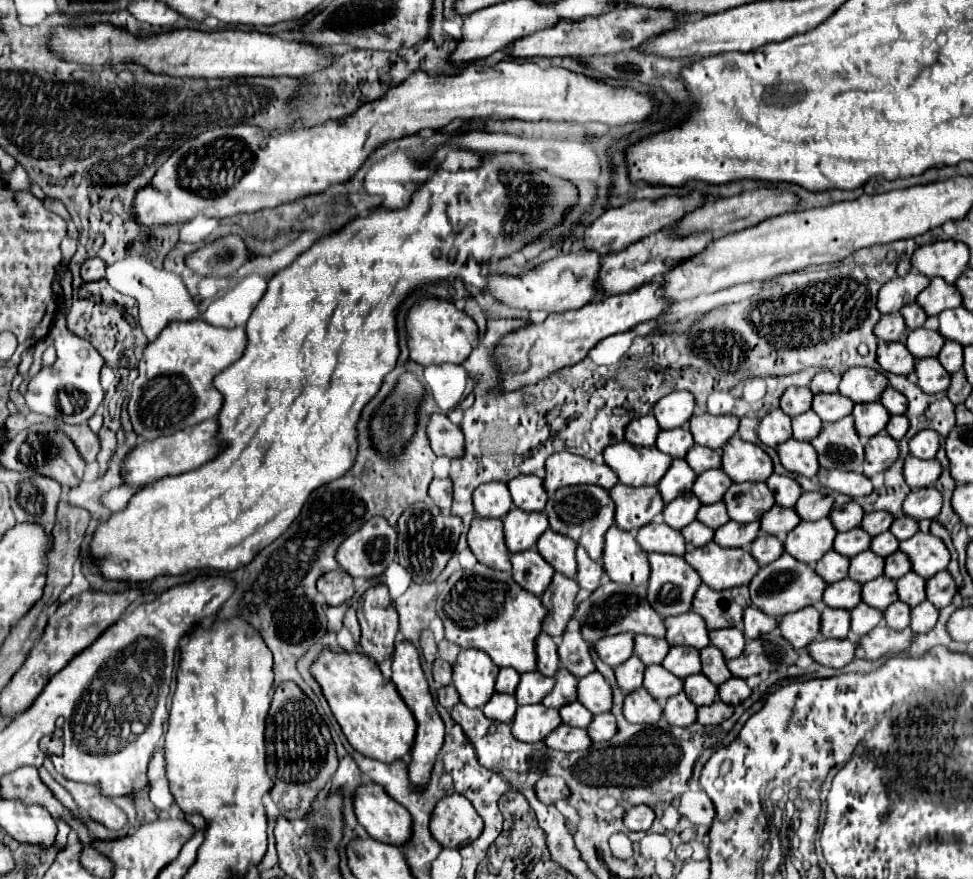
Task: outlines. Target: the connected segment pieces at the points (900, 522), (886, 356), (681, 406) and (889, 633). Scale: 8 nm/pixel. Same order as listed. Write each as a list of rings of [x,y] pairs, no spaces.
[[[908,516],[894,518],[894,522],[890,524],[890,532],[892,532],[898,540],[910,538],[912,534],[916,534],[916,532],[918,532],[918,522],[916,522],[914,518],[908,518]]]
[[[880,342],[878,344],[878,364],[884,372],[910,374],[914,370],[914,358],[908,354],[906,346],[900,342]]]
[[[674,392],[660,398],[654,408],[654,418],[662,430],[680,428],[686,424],[694,412],[694,396],[690,392]]]
[[[878,624],[874,630],[870,630],[868,634],[864,634],[862,638],[858,638],[858,650],[860,654],[868,660],[880,660],[884,654],[896,654],[900,650],[904,650],[904,646],[908,646],[908,642],[912,640],[912,630],[888,630],[888,626]]]

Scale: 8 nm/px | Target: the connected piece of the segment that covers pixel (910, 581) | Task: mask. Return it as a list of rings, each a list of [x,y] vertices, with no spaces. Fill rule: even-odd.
[[[908,572],[906,576],[896,580],[896,588],[898,588],[898,600],[908,604],[910,608],[918,606],[920,602],[926,600],[924,596],[924,578],[920,578],[918,574]]]

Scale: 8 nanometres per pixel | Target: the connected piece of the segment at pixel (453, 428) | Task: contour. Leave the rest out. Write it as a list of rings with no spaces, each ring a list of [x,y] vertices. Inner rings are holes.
[[[432,414],[426,424],[426,430],[428,430],[430,446],[438,456],[456,458],[464,454],[464,434],[460,426],[450,422],[448,416]]]

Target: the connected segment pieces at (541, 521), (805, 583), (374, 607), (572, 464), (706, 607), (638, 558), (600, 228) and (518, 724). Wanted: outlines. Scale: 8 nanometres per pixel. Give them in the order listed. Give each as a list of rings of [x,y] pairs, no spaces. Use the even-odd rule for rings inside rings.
[[[510,508],[502,524],[506,546],[514,554],[536,546],[536,540],[548,528],[548,518],[544,518],[542,512],[524,512]]]
[[[782,554],[776,562],[770,562],[768,566],[760,568],[748,586],[752,604],[764,614],[780,618],[784,614],[818,604],[820,594],[824,594],[826,582],[810,566],[804,566],[802,562],[796,562],[796,558],[788,558],[788,554]]]
[[[386,584],[368,588],[358,600],[358,622],[362,628],[360,648],[364,654],[382,662],[390,652],[398,632],[398,612]]]
[[[572,452],[552,454],[546,460],[544,490],[548,494],[554,494],[558,488],[572,484],[596,484],[604,490],[610,490],[614,484],[618,484],[618,478],[602,462],[594,462]]]
[[[702,584],[692,598],[692,610],[704,618],[708,630],[730,626],[738,628],[742,624],[742,614],[746,606],[746,588],[730,588],[716,592]]]
[[[610,526],[604,538],[602,568],[612,582],[620,584],[646,584],[650,566],[648,554],[638,546],[630,532]]]
[[[692,192],[690,196],[666,196],[666,198],[660,198],[656,202],[634,200],[634,202],[620,206],[620,208],[610,208],[586,228],[584,238],[582,238],[582,246],[586,250],[594,250],[598,254],[620,252],[626,246],[630,246],[632,242],[638,242],[640,238],[644,238],[648,234],[654,234],[662,228],[674,226],[680,218],[684,218],[684,214],[700,208],[702,204],[704,204],[704,198],[698,192]]]
[[[540,704],[520,706],[512,720],[512,736],[520,742],[536,742],[544,740],[556,726],[560,726],[558,710]]]

